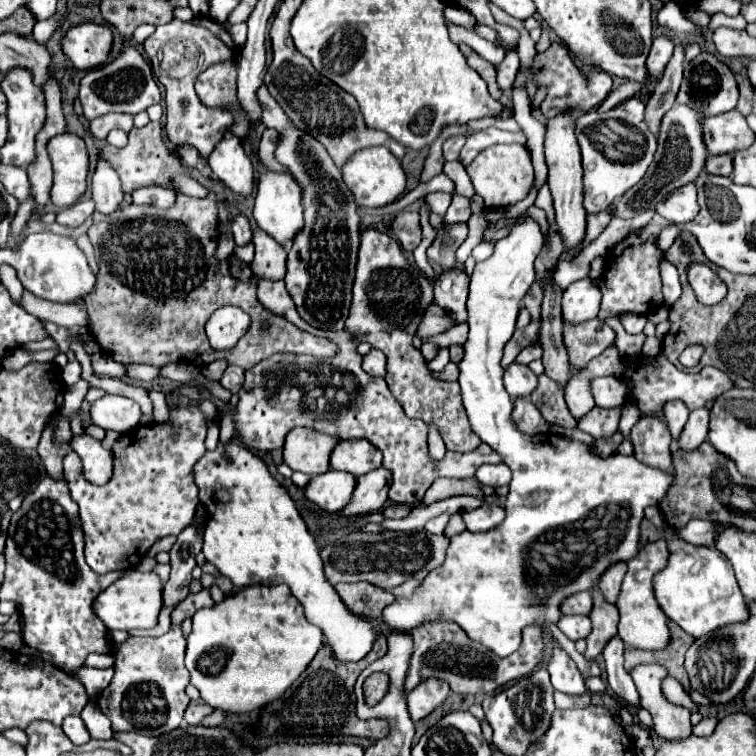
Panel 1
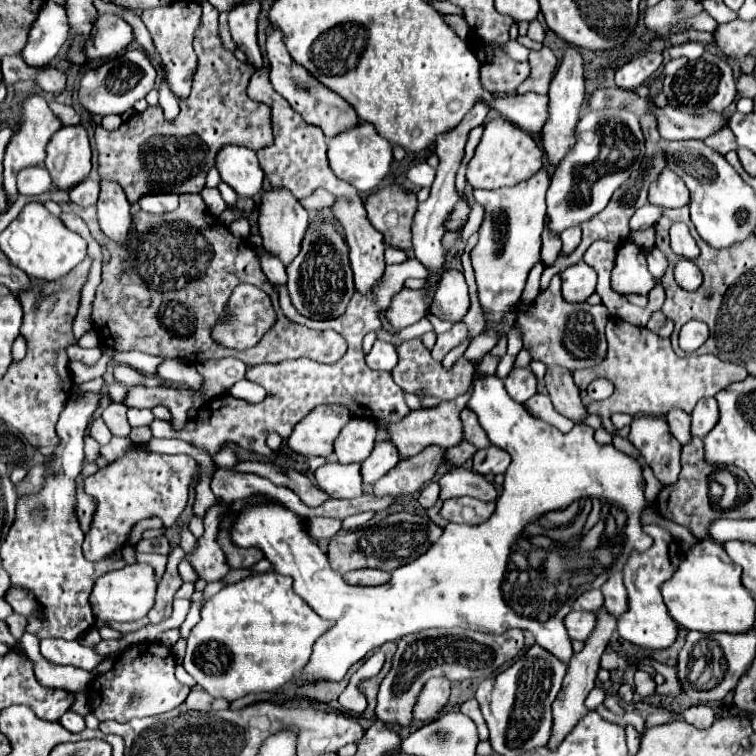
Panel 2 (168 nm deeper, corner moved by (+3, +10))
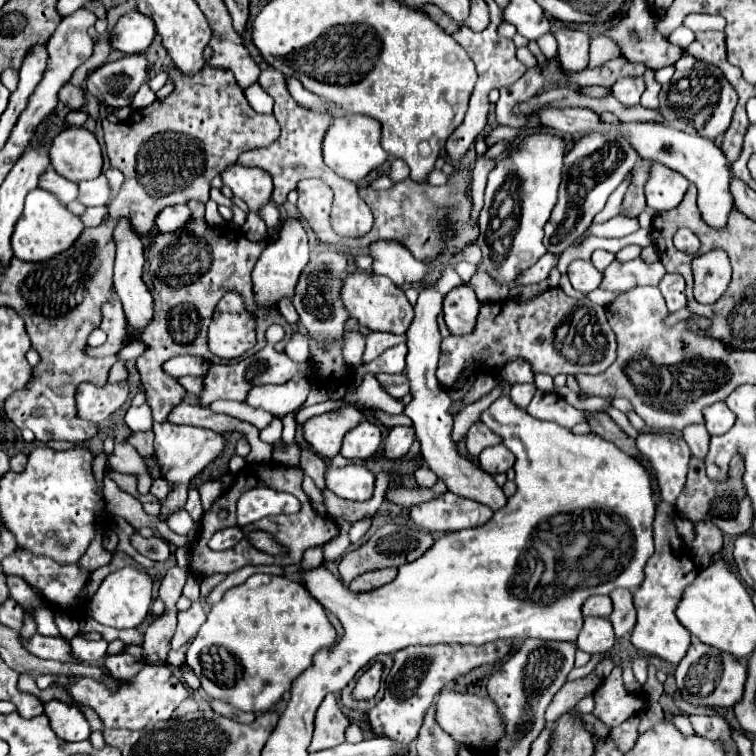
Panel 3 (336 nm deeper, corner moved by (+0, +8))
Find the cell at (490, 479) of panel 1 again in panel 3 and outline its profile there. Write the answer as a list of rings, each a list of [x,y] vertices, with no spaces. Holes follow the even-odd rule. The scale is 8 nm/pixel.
[[[503,444],[499,446],[491,446],[491,448],[485,448],[479,456],[479,464],[485,472],[491,472],[493,476],[499,474],[499,472],[507,472],[515,462],[515,456],[509,448],[505,448]]]

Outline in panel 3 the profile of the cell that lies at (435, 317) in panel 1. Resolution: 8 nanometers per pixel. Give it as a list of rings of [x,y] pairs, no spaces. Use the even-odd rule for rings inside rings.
[[[365,270],[349,272],[347,278],[343,280],[341,300],[345,310],[349,312],[349,318],[355,318],[361,326],[367,326],[369,330],[405,334],[413,320],[413,306],[407,302],[405,294],[387,276],[369,274]]]

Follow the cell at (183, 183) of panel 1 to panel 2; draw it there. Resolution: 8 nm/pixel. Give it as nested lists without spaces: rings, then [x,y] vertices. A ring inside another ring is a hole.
[[[204,186],[204,190],[202,190],[200,194],[202,194],[208,210],[210,210],[214,216],[220,216],[222,210],[226,208],[226,204],[224,204],[224,200],[222,200],[222,196],[220,196],[220,190],[218,190],[218,188],[208,188],[208,186]]]

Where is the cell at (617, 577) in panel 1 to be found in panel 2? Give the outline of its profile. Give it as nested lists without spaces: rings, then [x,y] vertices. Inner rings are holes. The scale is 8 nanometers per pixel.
[[[622,572],[610,574],[610,578],[602,586],[604,594],[604,606],[614,614],[616,618],[626,610],[626,588],[622,584]]]

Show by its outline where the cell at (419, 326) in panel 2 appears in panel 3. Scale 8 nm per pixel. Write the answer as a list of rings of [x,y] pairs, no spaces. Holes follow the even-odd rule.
[[[371,332],[367,336],[367,348],[363,354],[363,362],[371,362],[383,350],[387,350],[389,346],[395,346],[399,342],[405,342],[405,336],[397,336],[397,334],[389,334],[389,332]]]

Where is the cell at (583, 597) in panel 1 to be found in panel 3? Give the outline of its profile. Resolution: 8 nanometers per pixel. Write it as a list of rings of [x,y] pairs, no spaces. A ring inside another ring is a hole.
[[[591,596],[583,604],[583,616],[609,618],[611,610],[613,610],[613,606],[611,606],[611,598],[609,596]]]

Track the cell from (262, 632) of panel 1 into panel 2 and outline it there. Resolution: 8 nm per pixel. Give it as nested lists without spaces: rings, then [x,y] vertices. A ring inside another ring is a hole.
[[[276,572],[252,574],[236,584],[224,586],[202,606],[200,622],[192,628],[188,636],[184,668],[210,696],[224,698],[228,702],[244,698],[246,694],[276,692],[306,666],[314,642],[328,628],[330,622],[320,618],[302,598],[292,592],[290,576],[282,576]]]

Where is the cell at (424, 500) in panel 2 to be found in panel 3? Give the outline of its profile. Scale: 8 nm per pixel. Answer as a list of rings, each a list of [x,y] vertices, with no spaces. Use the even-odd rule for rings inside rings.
[[[419,466],[419,468],[415,470],[415,480],[417,480],[419,486],[431,488],[431,486],[437,482],[437,474],[435,474],[429,466]]]

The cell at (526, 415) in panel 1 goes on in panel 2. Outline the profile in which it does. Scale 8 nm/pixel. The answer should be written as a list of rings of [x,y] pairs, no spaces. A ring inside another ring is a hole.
[[[538,392],[538,394],[534,394],[524,406],[526,406],[526,410],[528,410],[534,418],[540,418],[540,420],[548,422],[548,424],[556,426],[556,428],[562,430],[562,432],[566,432],[566,430],[570,430],[570,428],[574,426],[572,420],[564,418],[562,414],[558,414],[558,412],[554,410],[554,406],[552,406],[548,394],[540,394],[540,392]]]

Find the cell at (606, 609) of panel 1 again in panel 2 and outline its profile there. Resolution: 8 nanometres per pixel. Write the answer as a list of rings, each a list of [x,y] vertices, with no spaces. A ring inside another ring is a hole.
[[[600,608],[596,612],[596,628],[592,630],[588,640],[584,642],[584,650],[580,654],[572,656],[572,660],[568,664],[568,670],[566,670],[566,676],[564,676],[564,682],[562,682],[562,690],[558,692],[558,698],[554,700],[554,706],[552,706],[552,712],[554,712],[554,734],[550,736],[550,742],[548,742],[550,748],[558,746],[558,742],[562,742],[562,736],[566,736],[576,726],[578,718],[582,718],[582,714],[586,714],[584,698],[588,696],[588,692],[596,684],[596,672],[600,668],[600,656],[604,654],[604,650],[608,646],[608,640],[610,640],[614,630],[616,630],[616,618],[606,608]]]

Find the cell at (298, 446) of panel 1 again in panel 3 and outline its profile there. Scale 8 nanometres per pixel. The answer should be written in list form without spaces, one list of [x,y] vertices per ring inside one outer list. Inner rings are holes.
[[[341,408],[321,416],[313,416],[305,422],[305,440],[311,448],[323,456],[333,458],[341,450],[343,436],[361,422],[361,412],[357,408]]]

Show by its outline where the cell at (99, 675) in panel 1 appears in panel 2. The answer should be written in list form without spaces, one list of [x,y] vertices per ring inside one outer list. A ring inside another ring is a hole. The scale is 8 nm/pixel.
[[[46,638],[40,640],[40,654],[52,664],[76,666],[82,670],[92,672],[98,664],[102,664],[108,656],[98,654],[86,646],[80,646],[76,640],[60,640],[60,638]]]

